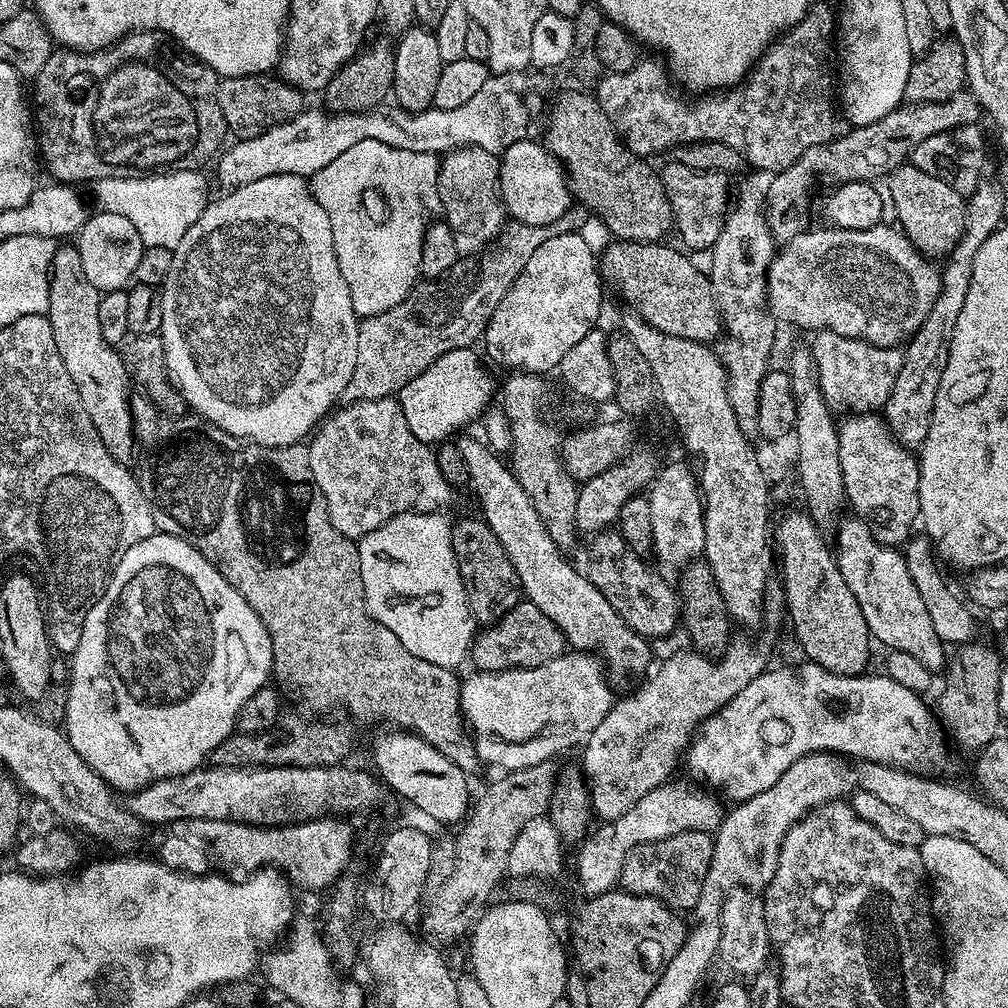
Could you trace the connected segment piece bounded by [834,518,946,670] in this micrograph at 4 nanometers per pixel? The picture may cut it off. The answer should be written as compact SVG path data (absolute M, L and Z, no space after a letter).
M851 519L839 521L841 524L836 532L836 544L834 540L834 555L842 578L846 578L846 586L850 586L850 594L858 598L858 607L862 609L862 618L866 618L869 637L875 643L877 640L878 643L885 644L885 649L905 652L910 654L910 658L918 658L918 662L922 662L926 670L942 667L946 645L934 631L934 626L930 622L930 610L926 610L926 602L922 602L922 594L918 594L918 586L914 586L914 578L910 578L910 570L904 560L903 551L890 544L879 544L863 520Z

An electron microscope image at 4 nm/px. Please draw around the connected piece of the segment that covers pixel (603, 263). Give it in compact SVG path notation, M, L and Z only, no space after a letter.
M613 239L611 243L598 260L603 279L607 283L609 280L628 303L627 307L654 326L654 330L674 338L701 342L715 341L721 335L720 314L709 277L690 262L688 254L679 247L671 248L668 242L639 244L633 240Z

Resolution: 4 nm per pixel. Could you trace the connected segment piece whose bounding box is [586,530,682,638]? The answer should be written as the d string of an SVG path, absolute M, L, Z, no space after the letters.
M605 530L591 537L592 549L589 550L586 575L591 584L618 610L620 617L638 635L645 638L668 636L681 623L681 598L677 589L672 588L651 568L645 557L640 556L623 540L619 531Z

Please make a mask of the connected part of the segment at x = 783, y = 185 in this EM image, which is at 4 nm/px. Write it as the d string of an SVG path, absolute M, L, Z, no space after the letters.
M961 90L942 102L905 103L876 122L849 127L845 136L837 135L827 144L810 146L810 150L806 150L794 166L775 173L769 179L772 181L766 193L766 211L772 235L777 241L785 242L809 227L808 191L815 186L816 176L821 176L829 186L856 181L876 182L879 176L887 178L911 157L914 146L926 142L926 138L934 134L975 124L981 119L979 116L982 116L979 101L971 91Z

